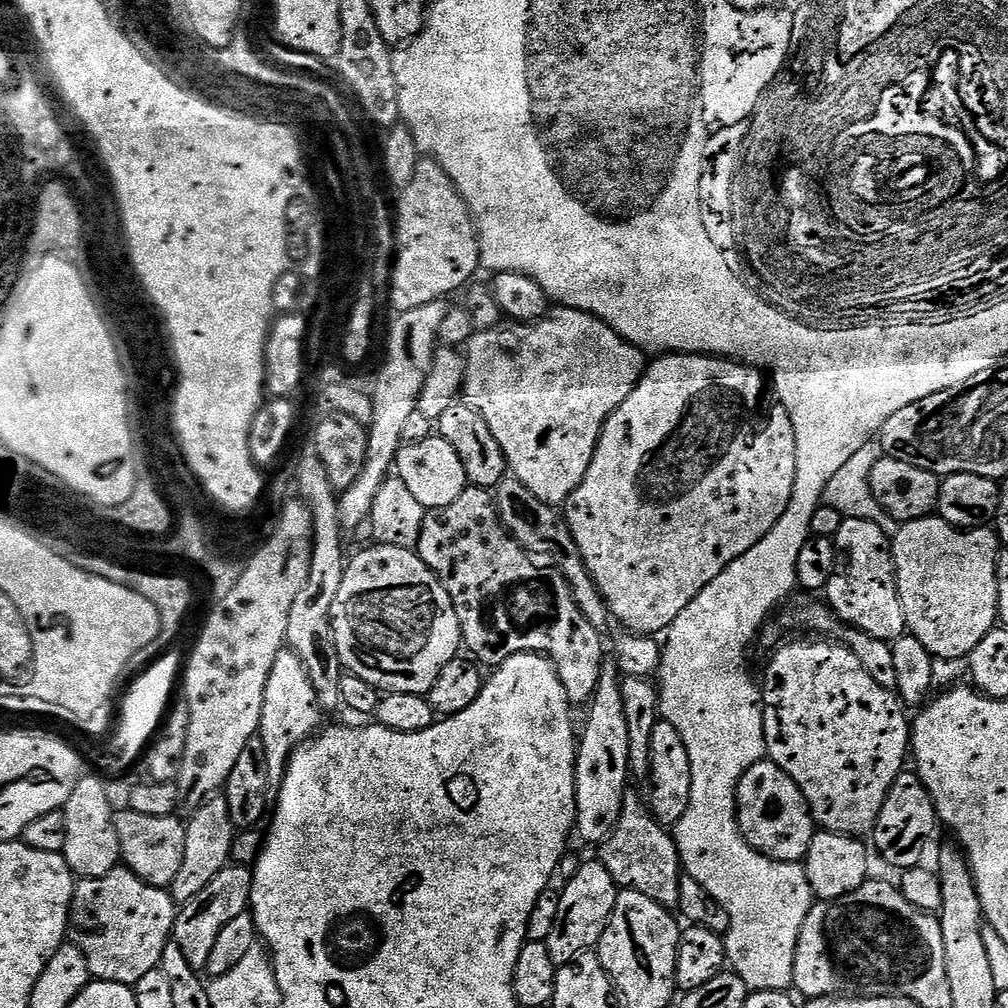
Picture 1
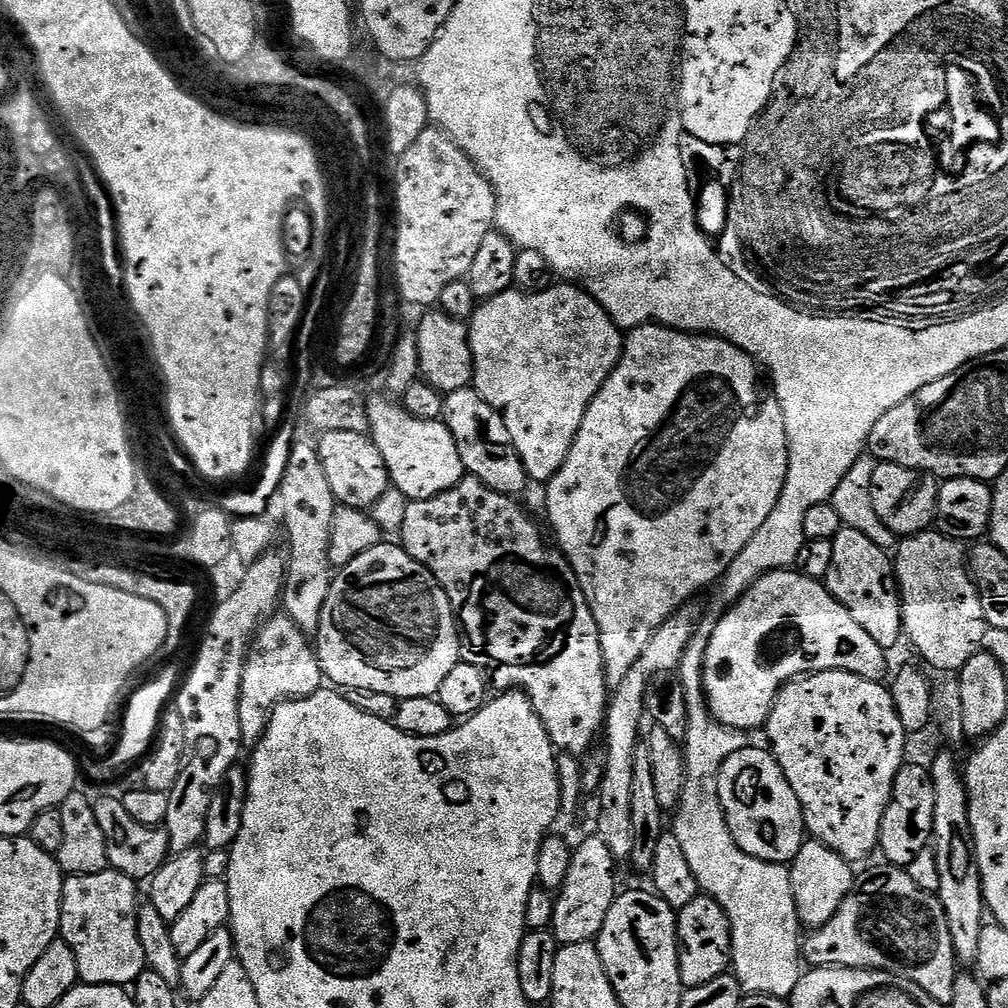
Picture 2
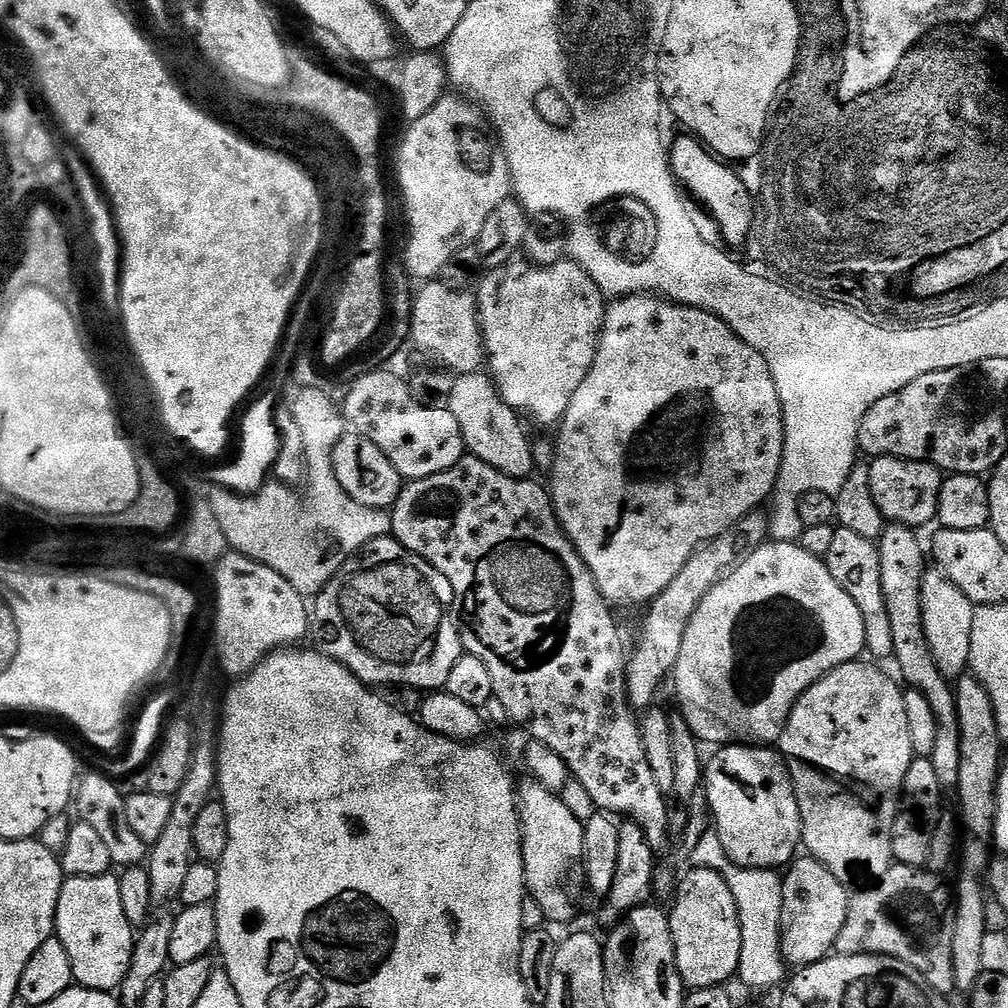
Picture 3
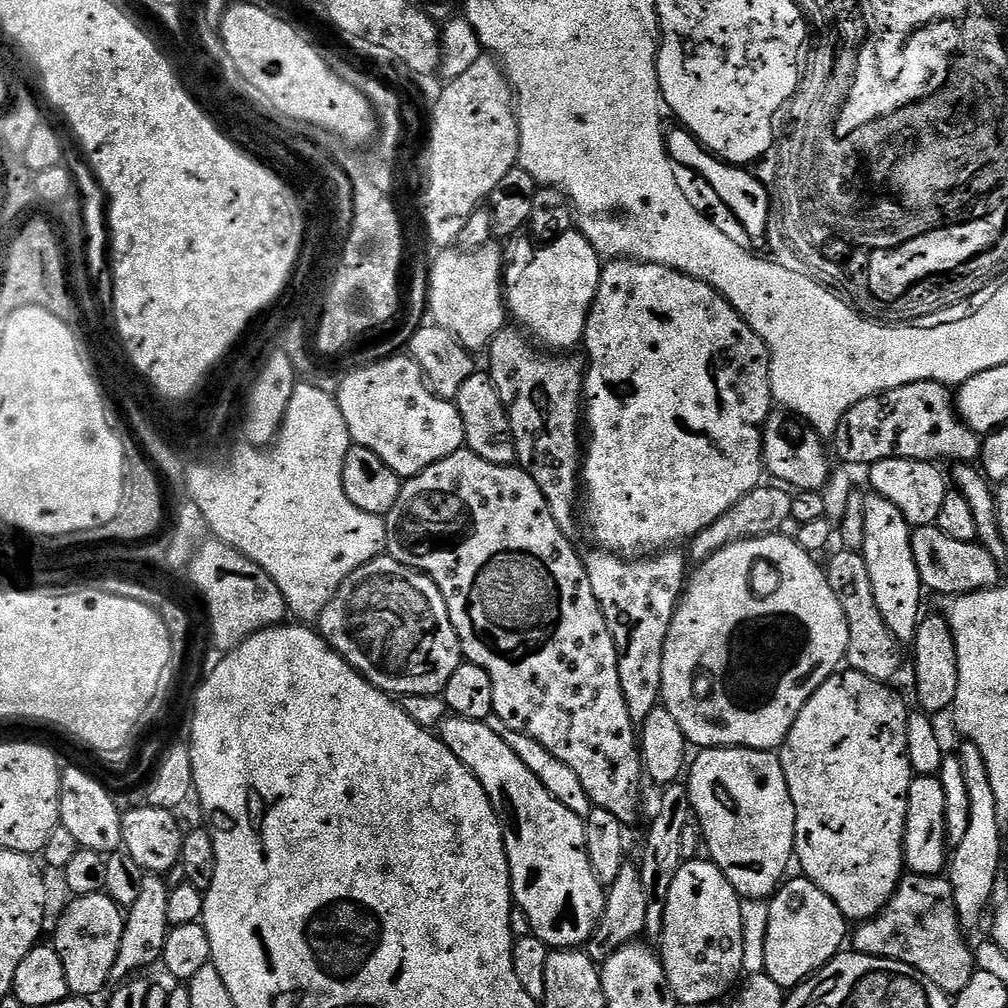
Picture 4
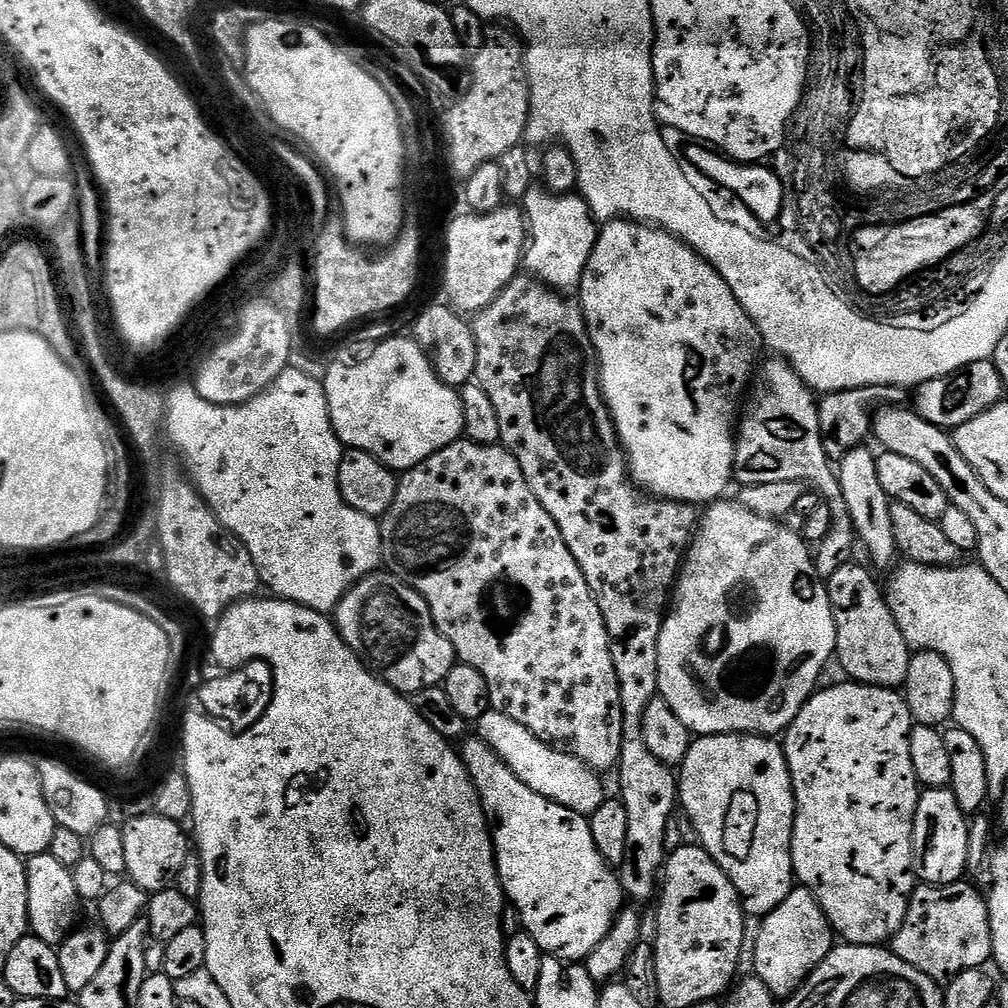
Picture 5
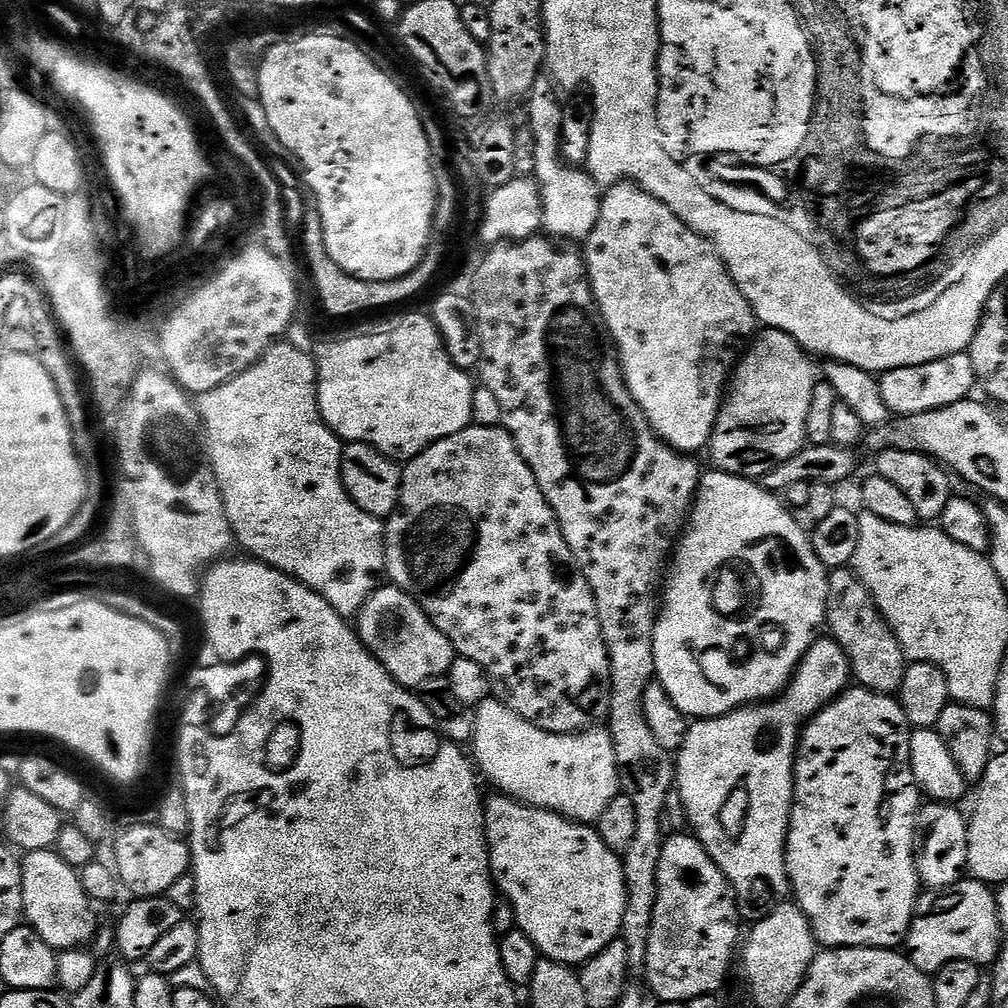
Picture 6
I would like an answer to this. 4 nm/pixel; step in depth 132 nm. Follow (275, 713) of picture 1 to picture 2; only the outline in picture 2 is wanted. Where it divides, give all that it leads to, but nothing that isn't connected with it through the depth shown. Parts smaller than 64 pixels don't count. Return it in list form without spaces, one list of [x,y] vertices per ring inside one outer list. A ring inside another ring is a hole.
[[[283,614],[269,616],[256,629],[248,650],[248,661],[244,664],[238,704],[243,743],[254,746],[264,737],[272,711],[283,700],[318,692],[325,680],[320,660],[316,657],[316,649],[306,633],[289,616]]]

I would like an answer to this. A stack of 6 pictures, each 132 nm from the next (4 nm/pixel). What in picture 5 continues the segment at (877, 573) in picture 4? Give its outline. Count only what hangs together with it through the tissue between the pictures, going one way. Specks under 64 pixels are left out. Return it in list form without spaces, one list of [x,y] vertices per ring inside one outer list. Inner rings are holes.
[[[868,446],[850,450],[838,461],[838,477],[842,495],[846,498],[846,505],[849,506],[850,518],[853,519],[855,539],[861,545],[864,543],[864,548],[868,551],[869,558],[873,560],[871,563],[877,569],[879,569],[878,567],[889,567],[888,569],[891,569],[898,560],[894,526],[890,523],[890,510],[892,509],[893,501],[889,500],[886,490],[882,490],[882,482],[878,482],[876,457],[877,453],[875,451],[871,452]]]

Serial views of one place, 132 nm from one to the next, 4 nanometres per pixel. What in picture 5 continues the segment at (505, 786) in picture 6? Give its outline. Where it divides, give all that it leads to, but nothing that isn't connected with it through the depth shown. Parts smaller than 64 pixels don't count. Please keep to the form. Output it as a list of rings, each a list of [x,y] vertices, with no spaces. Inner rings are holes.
[[[495,710],[482,714],[478,728],[480,728],[479,739],[485,740],[500,755],[502,762],[506,762],[506,766],[510,766],[510,770],[518,774],[521,782],[530,786],[530,790],[587,817],[591,817],[592,812],[598,810],[598,806],[602,806],[606,792],[600,785],[601,777],[593,769],[587,768],[578,758],[543,744],[534,733],[526,730],[526,726]]]

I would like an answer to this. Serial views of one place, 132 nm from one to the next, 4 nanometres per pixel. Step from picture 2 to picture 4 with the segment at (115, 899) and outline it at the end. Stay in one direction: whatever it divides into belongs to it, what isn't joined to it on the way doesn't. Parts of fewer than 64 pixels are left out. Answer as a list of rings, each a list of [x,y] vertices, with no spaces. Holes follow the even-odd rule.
[[[105,891],[72,896],[69,901],[56,924],[54,947],[58,958],[62,958],[62,970],[66,970],[69,993],[76,998],[96,998],[112,980],[112,967],[124,933],[125,913]]]

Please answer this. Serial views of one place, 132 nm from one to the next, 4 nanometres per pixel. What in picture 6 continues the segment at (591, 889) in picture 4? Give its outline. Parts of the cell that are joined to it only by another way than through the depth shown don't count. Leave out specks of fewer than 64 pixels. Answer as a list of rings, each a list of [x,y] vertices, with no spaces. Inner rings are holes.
[[[492,794],[492,797],[487,797],[484,806],[484,833],[488,839],[488,861],[492,867],[492,878],[499,895],[508,901],[516,915],[519,931],[526,933],[532,939],[541,957],[554,960],[558,964],[579,966],[586,963],[590,958],[597,956],[602,949],[610,946],[612,940],[621,935],[622,918],[626,914],[624,865],[621,857],[617,853],[610,851],[606,846],[606,842],[602,842],[599,831],[595,827],[587,824],[577,824],[567,820],[564,816],[558,815],[556,812],[547,812],[544,808],[529,808],[503,794]]]

